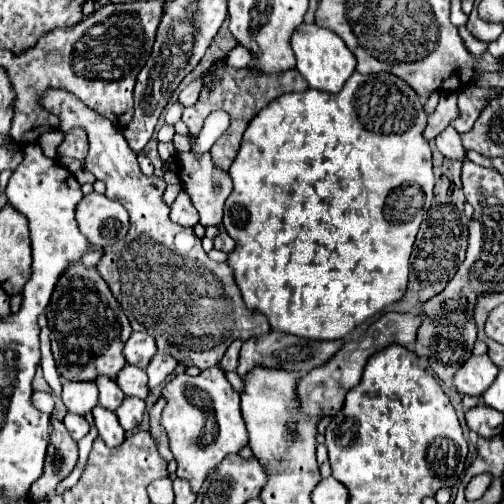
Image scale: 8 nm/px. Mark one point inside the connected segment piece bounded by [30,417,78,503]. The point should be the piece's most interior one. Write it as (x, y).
(62, 455)

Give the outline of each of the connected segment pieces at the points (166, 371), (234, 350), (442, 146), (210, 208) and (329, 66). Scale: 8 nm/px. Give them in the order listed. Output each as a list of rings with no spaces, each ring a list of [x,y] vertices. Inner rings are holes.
[[[156,353],[154,359],[150,361],[146,373],[148,373],[148,379],[150,379],[150,389],[158,387],[162,381],[166,381],[168,375],[172,375],[172,371],[176,369],[178,361],[172,359],[172,355],[166,355],[166,353]]]
[[[234,341],[234,343],[228,347],[226,355],[224,355],[222,361],[220,361],[220,365],[224,367],[224,371],[236,371],[236,367],[238,367],[238,357],[240,357],[240,347],[242,347],[242,341]]]
[[[448,127],[448,131],[442,131],[436,137],[436,145],[438,145],[438,151],[448,159],[458,159],[458,161],[466,159],[466,149],[454,127]]]
[[[176,133],[174,139],[172,139],[172,143],[174,143],[176,151],[178,151],[178,153],[176,153],[176,161],[174,161],[174,163],[176,163],[178,179],[182,181],[184,191],[190,195],[190,199],[192,199],[196,211],[200,213],[200,223],[202,223],[204,227],[208,227],[208,225],[216,225],[216,227],[222,225],[224,201],[228,199],[228,195],[232,193],[232,187],[234,187],[232,179],[230,179],[230,173],[220,171],[220,167],[216,167],[216,165],[212,163],[212,155],[210,155],[208,151],[202,153],[202,155],[192,153],[192,135],[180,135],[180,133]],[[214,181],[220,183],[220,191],[218,191],[218,193],[214,191]]]
[[[302,23],[292,35],[292,49],[296,55],[296,69],[300,71],[300,75],[308,81],[312,89],[338,93],[344,87],[346,79],[354,73],[356,59],[352,51],[334,31],[326,31],[324,27]]]

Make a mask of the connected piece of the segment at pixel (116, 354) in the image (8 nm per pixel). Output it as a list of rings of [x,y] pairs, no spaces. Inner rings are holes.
[[[76,261],[72,263],[72,267],[68,267],[68,271],[64,271],[64,275],[60,275],[56,291],[52,291],[52,301],[48,303],[48,327],[58,375],[66,381],[96,381],[98,375],[108,375],[110,379],[116,379],[120,369],[126,365],[122,347],[132,333],[130,321],[102,275],[96,271],[96,265],[84,267],[82,261]]]

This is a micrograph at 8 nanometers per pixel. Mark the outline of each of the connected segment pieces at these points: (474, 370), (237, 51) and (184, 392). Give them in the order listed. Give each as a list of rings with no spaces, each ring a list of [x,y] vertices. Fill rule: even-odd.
[[[488,355],[470,357],[454,375],[452,385],[460,395],[480,397],[496,379],[498,367],[488,359]]]
[[[236,45],[234,49],[230,49],[224,57],[224,63],[228,63],[232,69],[246,69],[252,63],[252,55],[248,49],[244,49],[242,45]]]
[[[220,367],[204,369],[198,377],[176,375],[162,391],[168,405],[162,413],[162,427],[170,437],[170,449],[178,461],[176,475],[186,479],[194,493],[204,483],[208,471],[224,457],[240,453],[248,445],[248,431],[240,413],[240,395],[232,389]]]

